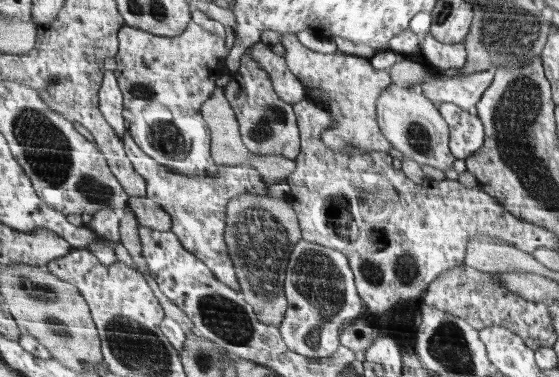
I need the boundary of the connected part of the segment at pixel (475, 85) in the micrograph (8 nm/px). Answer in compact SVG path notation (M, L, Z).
M492 69L448 78L440 75L428 78L426 82L418 82L412 88L426 95L437 106L440 103L454 103L462 110L476 114L478 102L493 84L494 76Z

